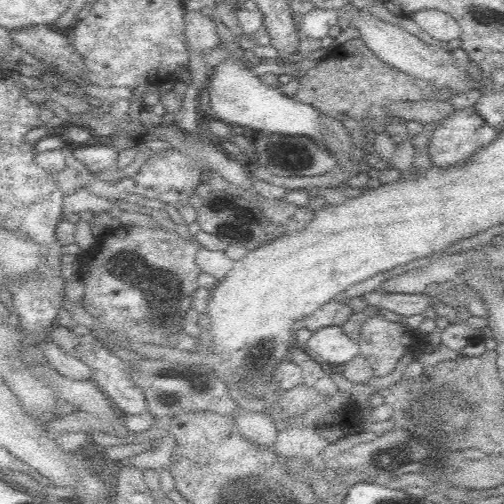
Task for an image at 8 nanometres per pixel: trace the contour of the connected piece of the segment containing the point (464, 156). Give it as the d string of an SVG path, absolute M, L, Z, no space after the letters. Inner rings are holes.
M474 106L464 109L455 109L435 126L433 136L429 141L426 155L432 161L433 167L448 167L459 164L471 158L478 150L489 146L499 134L492 126L488 126L484 119L478 115Z

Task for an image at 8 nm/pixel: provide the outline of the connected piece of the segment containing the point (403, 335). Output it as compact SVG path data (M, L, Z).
M382 315L368 317L364 321L358 342L359 354L370 363L375 378L391 373L405 354L423 352L428 345L428 334L422 334L422 342L414 332L415 328L388 321Z

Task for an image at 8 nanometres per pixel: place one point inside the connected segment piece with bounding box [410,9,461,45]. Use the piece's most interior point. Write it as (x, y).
(440, 26)

